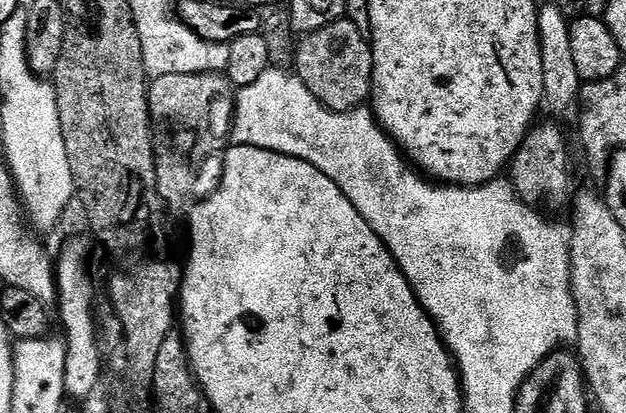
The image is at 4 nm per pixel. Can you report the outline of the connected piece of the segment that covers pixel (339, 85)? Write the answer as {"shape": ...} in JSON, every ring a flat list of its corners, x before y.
{"shape":[[348,18,334,21,325,28,305,35,299,42,300,49,296,52,296,72,299,83,306,85,308,92,314,94,325,108,331,108,334,112,351,112,353,108,359,108,372,95,372,45,369,37,360,33,356,24,351,24]]}

